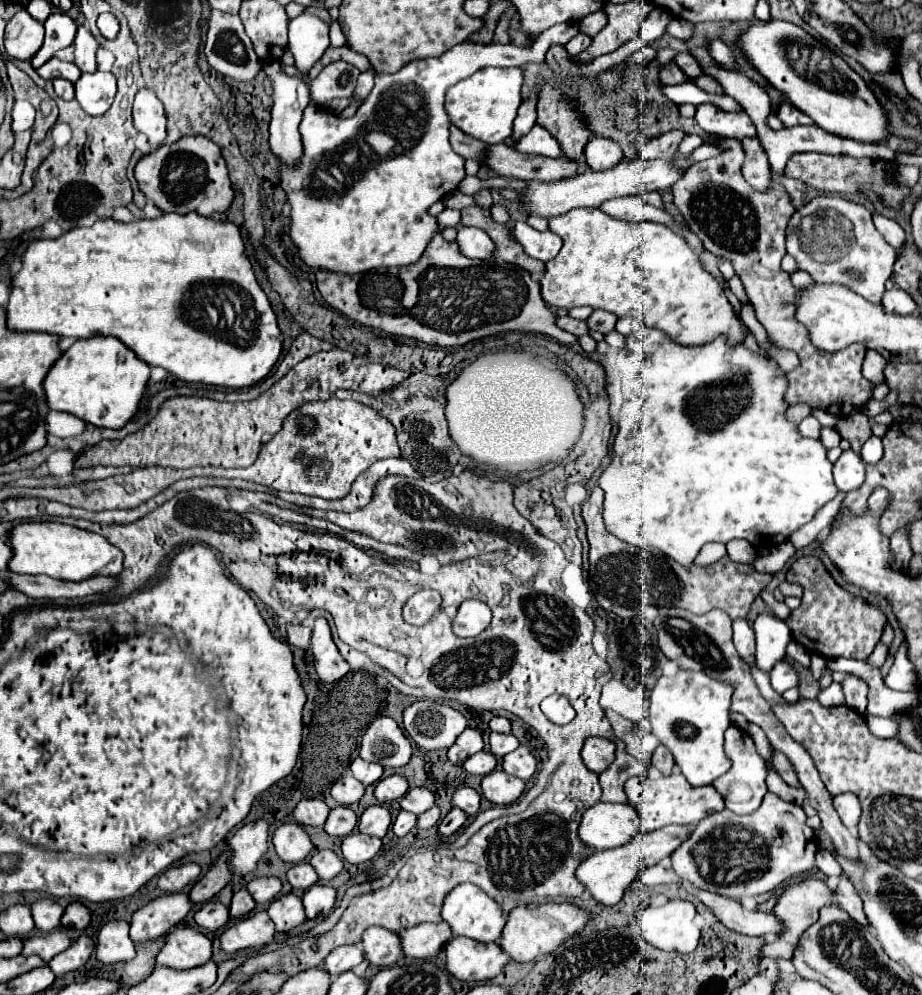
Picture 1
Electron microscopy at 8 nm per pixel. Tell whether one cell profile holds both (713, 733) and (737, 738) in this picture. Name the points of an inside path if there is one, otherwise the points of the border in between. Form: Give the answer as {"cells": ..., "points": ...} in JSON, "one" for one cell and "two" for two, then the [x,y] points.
{"cells":"two","points":[[712,785],[719,777],[727,773],[732,765],[732,761],[724,750],[724,734],[732,725]]}

